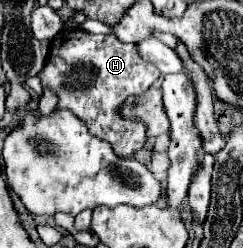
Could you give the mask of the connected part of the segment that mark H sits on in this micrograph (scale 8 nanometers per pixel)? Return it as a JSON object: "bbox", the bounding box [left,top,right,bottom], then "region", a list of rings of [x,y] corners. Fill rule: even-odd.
{"bbox":[39,28,161,158],"region":[[[63,28],[51,42],[49,62],[39,76],[43,86],[59,94],[57,106],[85,120],[89,132],[109,142],[117,156],[129,158],[145,146],[147,126],[141,120],[125,118],[121,108],[129,96],[141,96],[161,72],[141,58],[137,44],[123,44],[115,36],[95,36],[79,28]]]}

